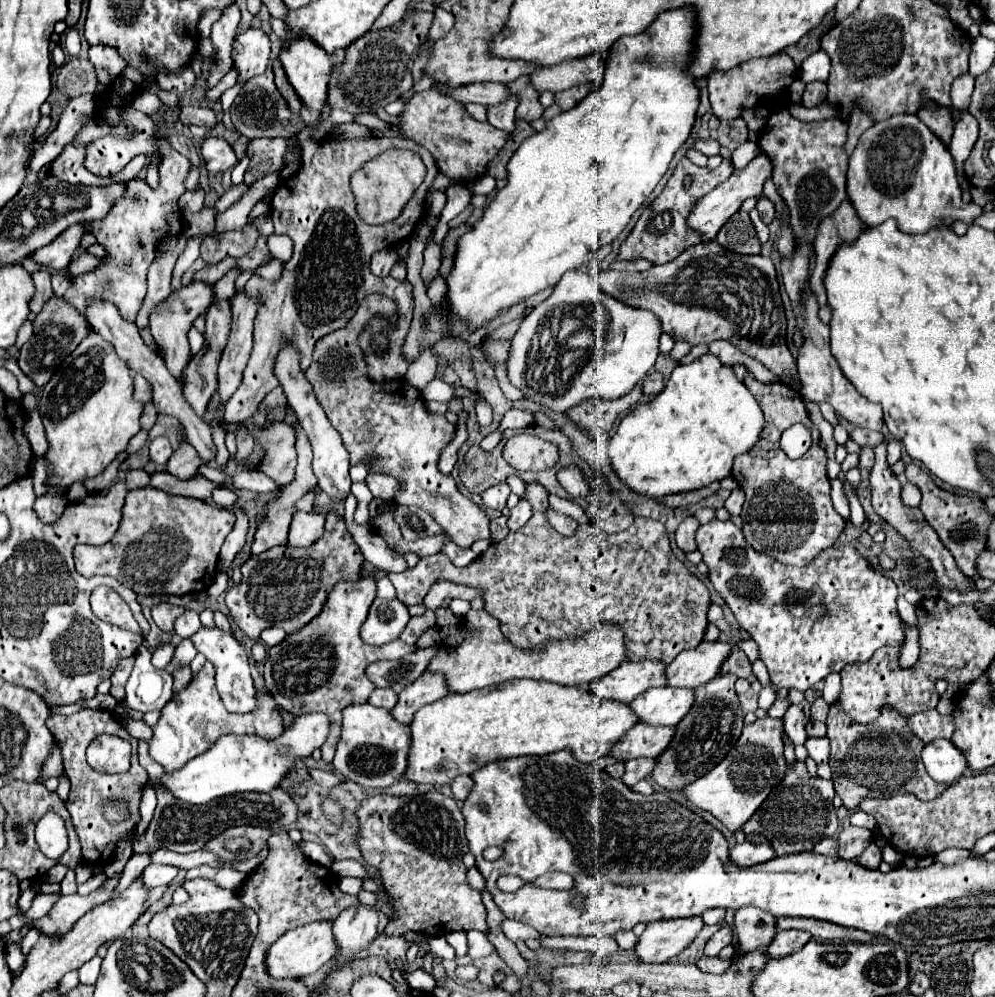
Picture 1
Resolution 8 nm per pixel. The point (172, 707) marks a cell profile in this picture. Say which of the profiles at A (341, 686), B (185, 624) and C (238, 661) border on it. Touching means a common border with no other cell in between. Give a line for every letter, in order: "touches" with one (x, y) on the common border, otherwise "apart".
A: touches (271, 694)
B: apart
C: touches (220, 695)

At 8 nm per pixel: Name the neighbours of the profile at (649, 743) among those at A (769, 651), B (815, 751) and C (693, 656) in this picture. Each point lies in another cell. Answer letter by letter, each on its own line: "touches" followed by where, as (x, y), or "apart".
A: apart
B: apart
C: apart

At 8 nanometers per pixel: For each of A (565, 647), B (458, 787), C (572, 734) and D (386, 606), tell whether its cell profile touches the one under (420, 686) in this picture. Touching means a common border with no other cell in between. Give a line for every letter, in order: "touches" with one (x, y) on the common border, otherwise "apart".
A: touches (444, 676)
B: apart
C: touches (429, 704)
D: apart

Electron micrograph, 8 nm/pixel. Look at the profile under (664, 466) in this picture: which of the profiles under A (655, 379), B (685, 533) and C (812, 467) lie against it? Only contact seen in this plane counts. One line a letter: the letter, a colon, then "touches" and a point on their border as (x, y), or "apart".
A: touches (660, 391)
B: apart
C: touches (762, 429)

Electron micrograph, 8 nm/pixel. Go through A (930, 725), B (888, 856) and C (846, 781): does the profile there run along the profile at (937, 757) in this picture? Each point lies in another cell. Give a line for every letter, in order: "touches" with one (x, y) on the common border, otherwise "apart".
A: touches (938, 738)
B: apart
C: touches (926, 769)

